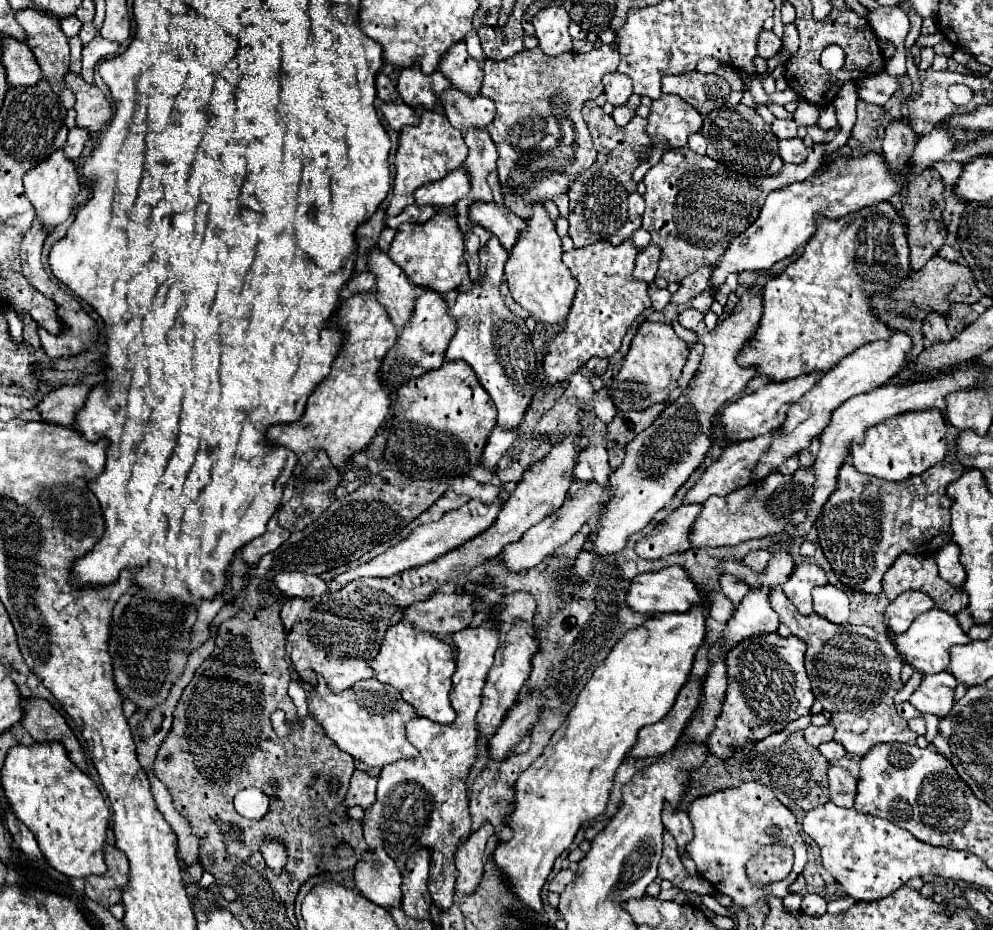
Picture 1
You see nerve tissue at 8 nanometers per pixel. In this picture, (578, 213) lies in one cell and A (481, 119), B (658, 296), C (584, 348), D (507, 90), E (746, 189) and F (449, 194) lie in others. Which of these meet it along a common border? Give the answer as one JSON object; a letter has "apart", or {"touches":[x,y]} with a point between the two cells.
{"A":"apart","B":"apart","C":{"touches":[604,241]},"D":{"touches":[591,140]},"E":{"touches":[643,211]},"F":"apart"}

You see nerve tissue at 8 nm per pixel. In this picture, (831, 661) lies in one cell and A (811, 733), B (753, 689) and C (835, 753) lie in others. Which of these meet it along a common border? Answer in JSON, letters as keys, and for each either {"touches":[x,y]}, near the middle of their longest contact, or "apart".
{"A":{"touches":[834,730]},"B":{"touches":[804,664]},"C":{"touches":[841,744]}}

